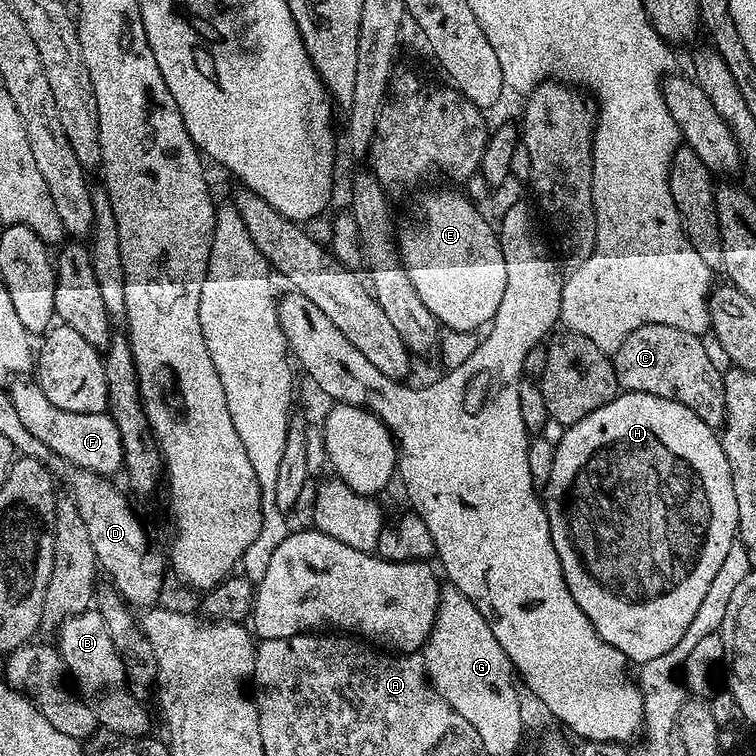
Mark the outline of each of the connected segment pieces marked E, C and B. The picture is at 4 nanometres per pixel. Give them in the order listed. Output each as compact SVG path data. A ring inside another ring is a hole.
M440 188L437 192L428 192L416 204L416 213L398 228L398 251L400 253L400 262L404 265L404 270L410 282L414 284L414 290L418 292L418 298L422 298L422 302L426 306L426 310L430 310L430 314L434 314L434 318L445 329L453 332L470 332L475 333L476 328L483 329L491 324L494 314L498 314L498 302L502 302L502 293L506 291L506 258L502 258L502 246L500 238L495 227L488 225L489 217L479 212L466 197L460 192L451 192L448 188Z
M643 324L638 330L626 334L626 342L611 353L611 358L614 374L623 391L645 392L682 402L686 410L694 410L694 414L711 428L719 429L723 425L726 406L724 378L714 362L706 358L706 346L702 346L700 337L678 330L678 326Z
M97 610L82 612L76 616L70 616L61 625L58 633L60 638L56 641L60 656L64 660L65 667L77 688L80 698L87 702L96 716L97 723L105 730L114 733L122 733L127 736L145 736L151 729L148 709L142 702L132 697L127 690L127 678L123 661L112 642L110 632L106 627L102 616Z

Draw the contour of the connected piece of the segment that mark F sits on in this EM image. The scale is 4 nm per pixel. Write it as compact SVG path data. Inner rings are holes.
M29 382L25 388L20 388L17 392L13 391L11 397L18 418L22 418L22 426L26 426L26 430L30 430L30 434L34 434L38 442L46 445L51 455L60 456L69 460L71 464L97 472L105 478L115 477L115 472L123 469L122 435L108 412L74 414L58 410L58 406L54 406L54 402L50 402L50 398L42 394L40 385L35 382Z

